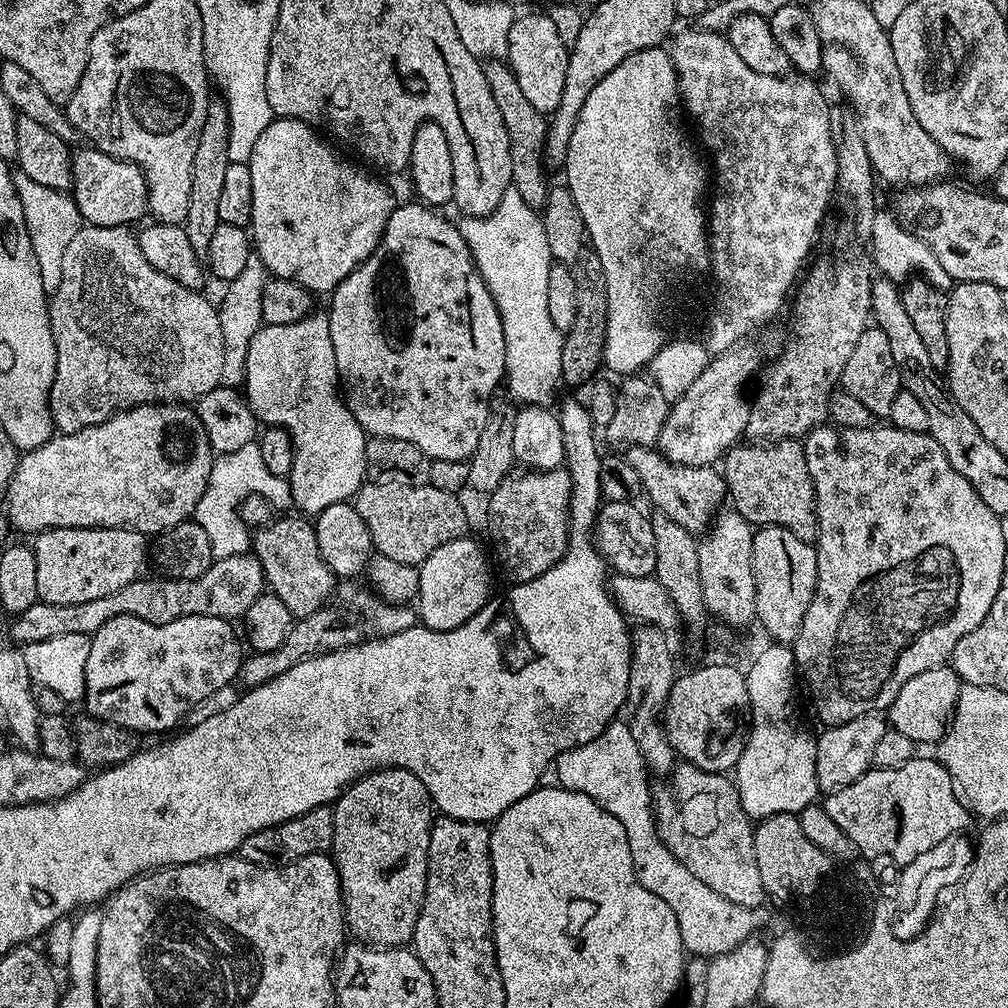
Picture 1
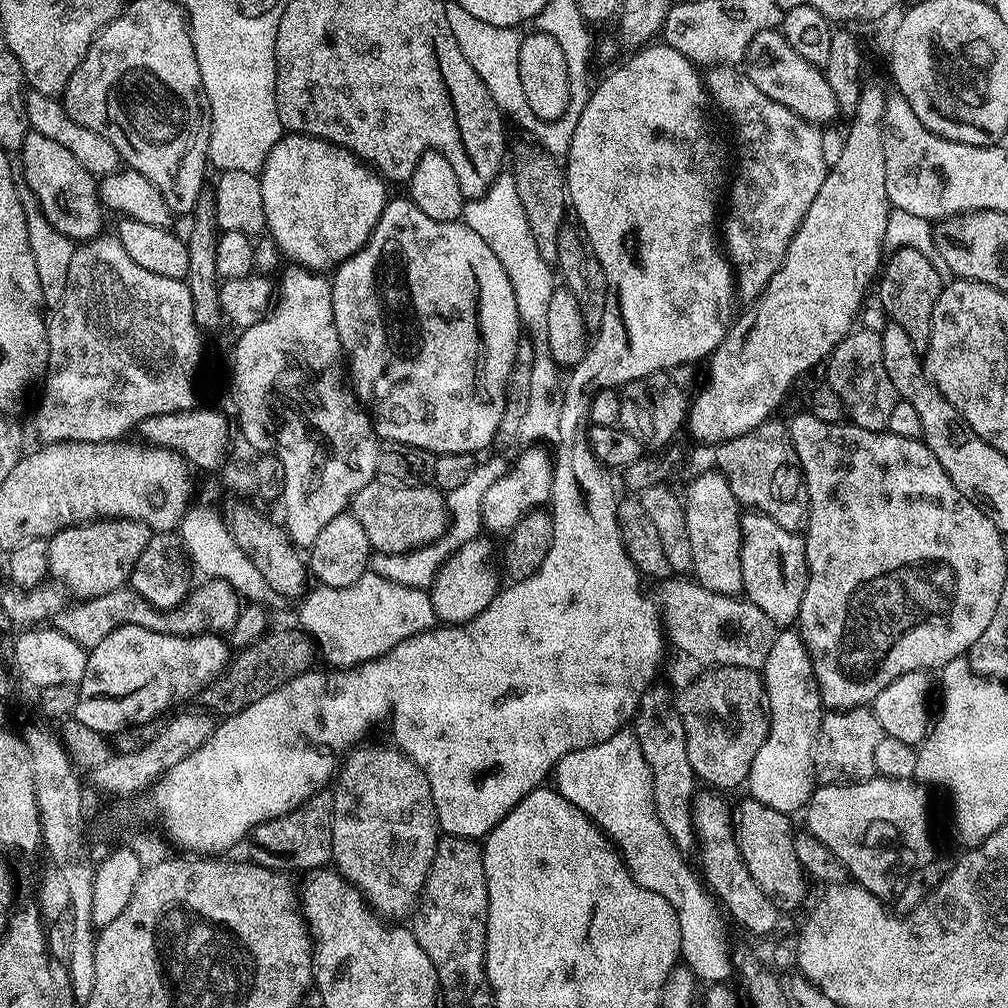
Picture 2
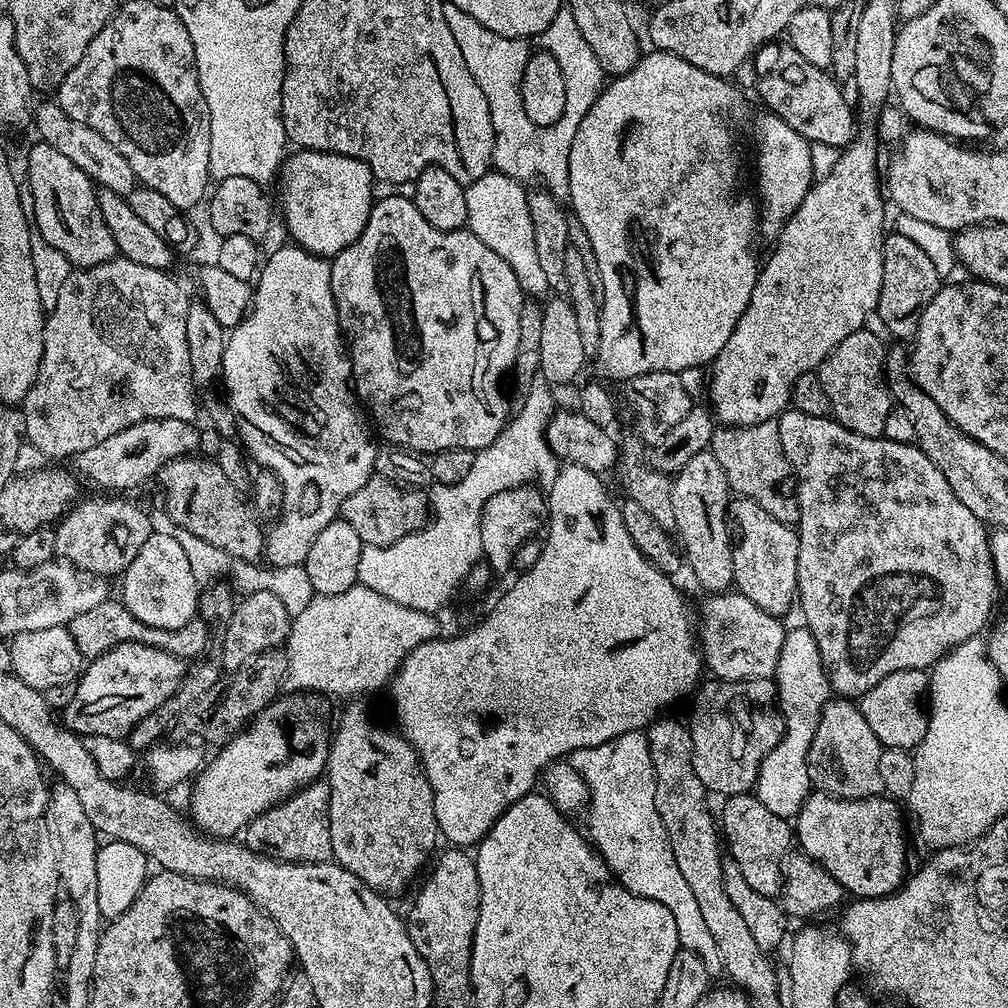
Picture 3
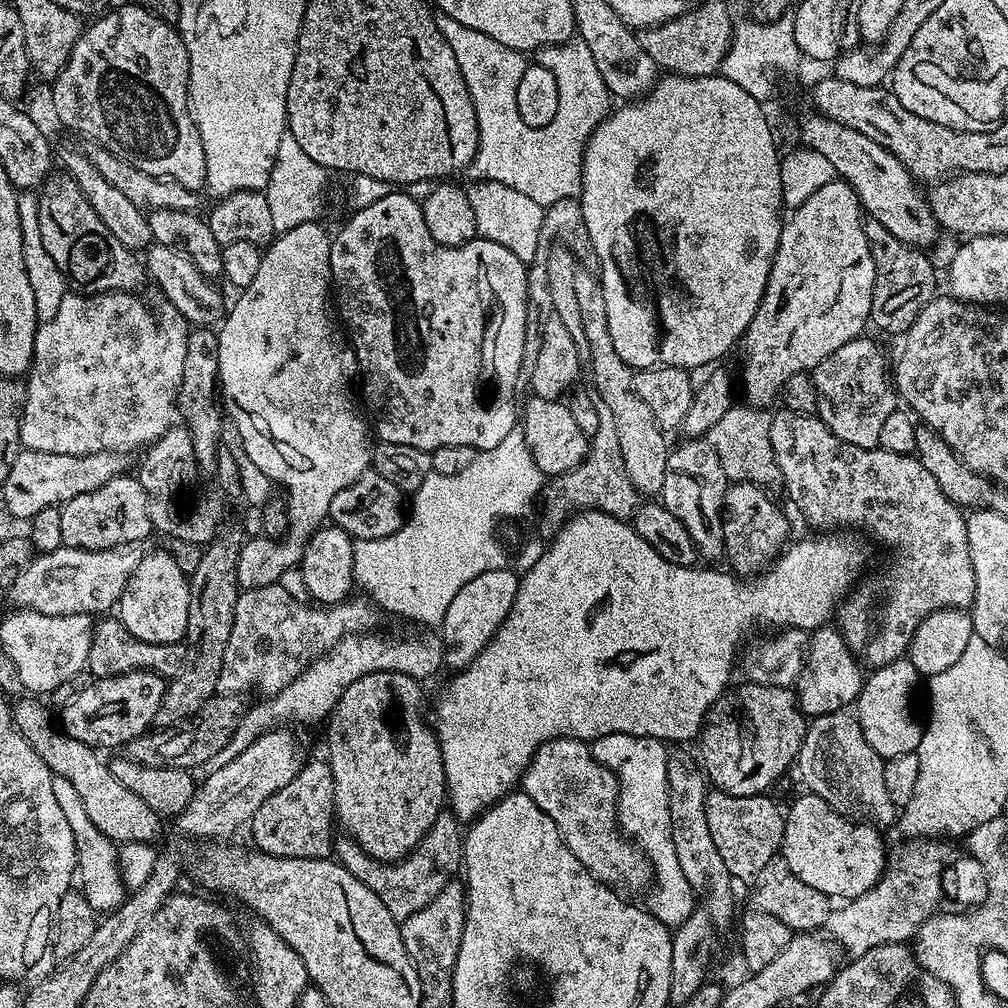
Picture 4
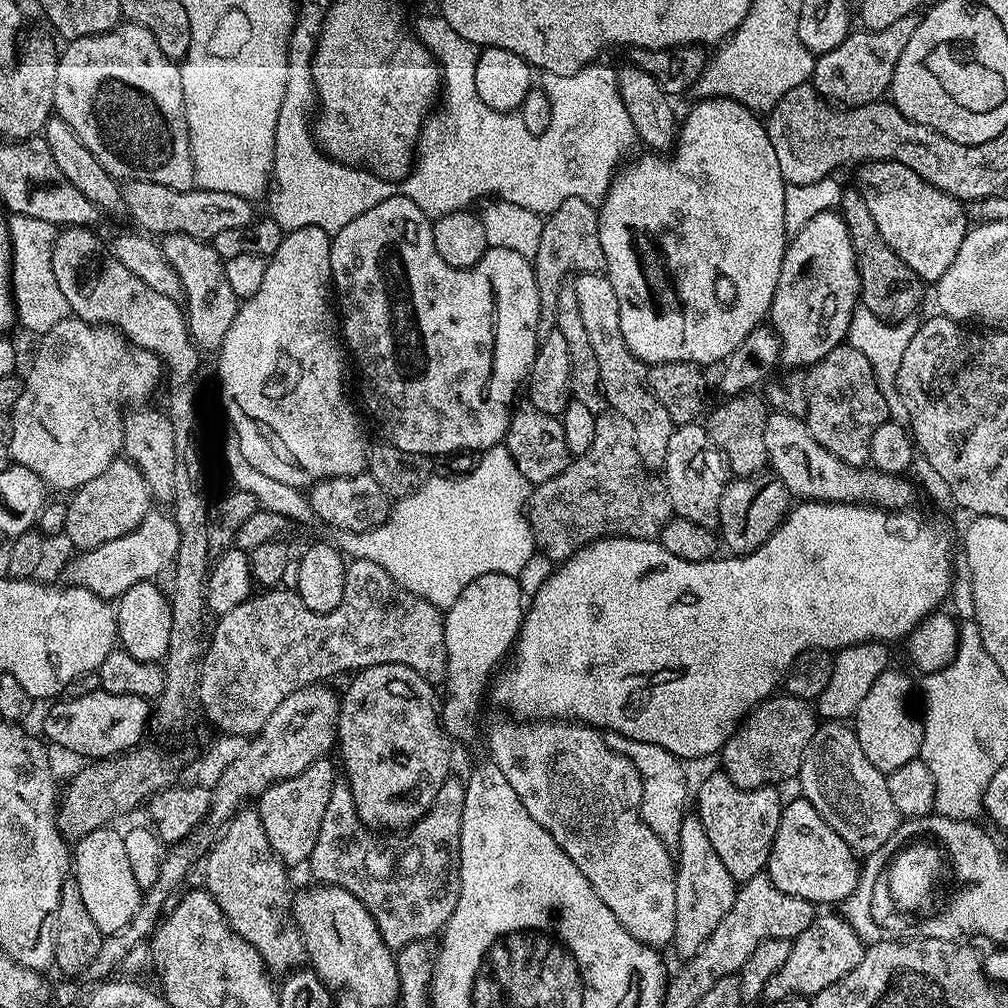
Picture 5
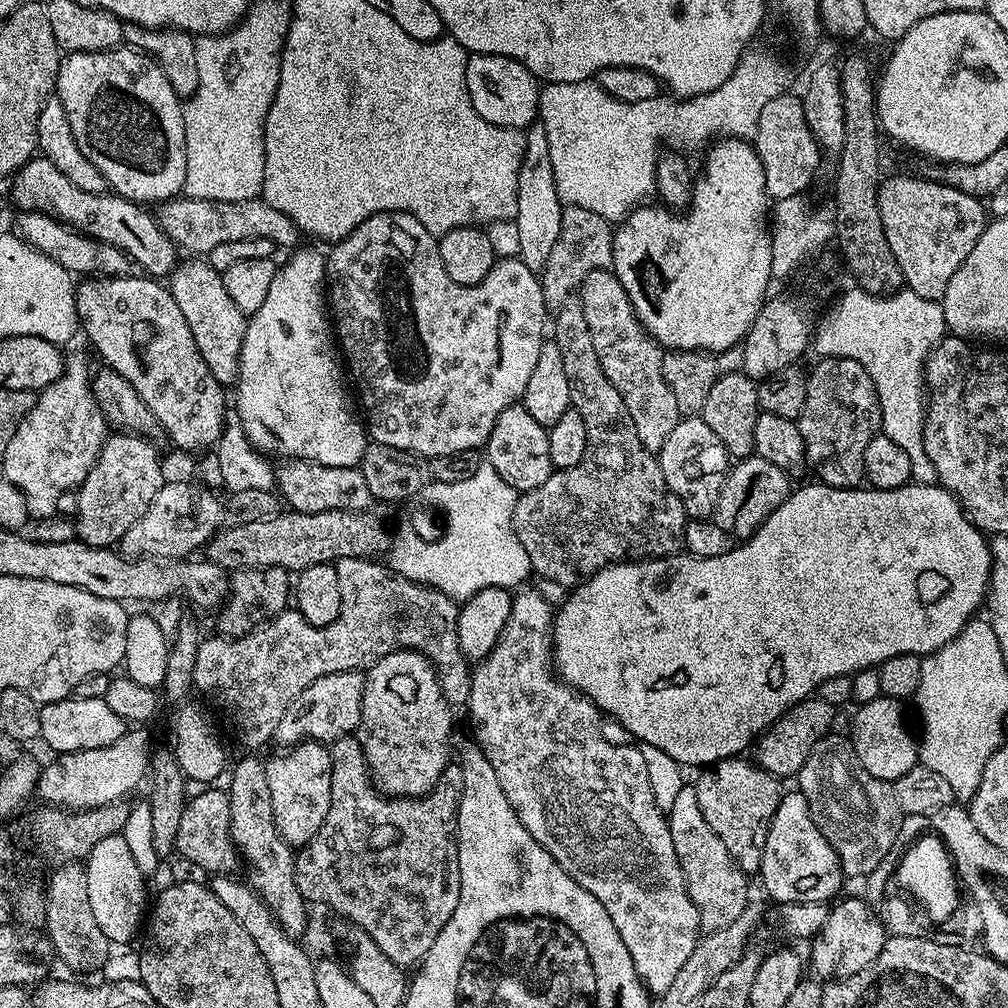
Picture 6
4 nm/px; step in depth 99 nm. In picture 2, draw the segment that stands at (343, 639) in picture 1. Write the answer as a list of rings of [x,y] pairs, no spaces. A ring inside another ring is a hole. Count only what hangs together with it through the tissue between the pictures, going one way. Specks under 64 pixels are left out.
[[[296,626],[286,629],[284,633],[269,631],[247,648],[239,649],[229,659],[228,667],[220,673],[219,678],[200,693],[199,703],[204,703],[201,705],[205,709],[221,717],[232,716],[250,706],[250,702],[258,702],[258,698],[270,694],[270,690],[278,690],[278,686],[309,671],[315,665],[312,663],[316,658],[318,660],[318,648],[308,632]]]

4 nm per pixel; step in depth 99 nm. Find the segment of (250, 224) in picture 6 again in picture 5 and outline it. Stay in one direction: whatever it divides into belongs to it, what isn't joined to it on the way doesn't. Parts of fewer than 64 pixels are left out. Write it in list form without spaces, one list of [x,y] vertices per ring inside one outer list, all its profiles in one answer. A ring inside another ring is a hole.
[[[126,180],[122,184],[125,213],[137,224],[137,229],[157,237],[168,232],[188,234],[190,238],[212,241],[222,230],[234,230],[252,223],[253,201],[238,194],[222,194],[218,190],[193,187],[183,192],[149,180]]]

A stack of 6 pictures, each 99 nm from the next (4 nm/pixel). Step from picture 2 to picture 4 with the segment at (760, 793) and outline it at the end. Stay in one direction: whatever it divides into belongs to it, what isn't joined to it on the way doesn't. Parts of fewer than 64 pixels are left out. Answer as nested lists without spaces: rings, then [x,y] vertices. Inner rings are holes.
[[[835,627],[815,629],[808,638],[804,670],[798,681],[798,699],[805,717],[839,712],[845,706],[855,705],[866,679],[865,673],[860,671],[861,665]]]

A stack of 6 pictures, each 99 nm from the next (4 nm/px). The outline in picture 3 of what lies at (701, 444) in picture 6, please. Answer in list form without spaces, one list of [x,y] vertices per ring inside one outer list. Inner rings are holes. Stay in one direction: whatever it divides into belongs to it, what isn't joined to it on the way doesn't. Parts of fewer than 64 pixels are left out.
[[[709,450],[694,454],[672,481],[674,498],[674,532],[682,545],[682,556],[692,567],[696,580],[708,594],[727,592],[733,587],[734,562],[732,550],[734,536],[730,531],[730,489],[722,466]]]

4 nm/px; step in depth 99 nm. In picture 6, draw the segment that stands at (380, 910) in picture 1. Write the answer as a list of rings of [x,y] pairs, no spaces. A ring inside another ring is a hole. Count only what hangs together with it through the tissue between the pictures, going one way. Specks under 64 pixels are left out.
[[[409,648],[386,654],[377,664],[367,669],[362,696],[362,718],[358,739],[372,774],[372,783],[386,796],[425,796],[432,791],[447,770],[452,752],[453,705],[444,697],[440,678],[432,661]]]

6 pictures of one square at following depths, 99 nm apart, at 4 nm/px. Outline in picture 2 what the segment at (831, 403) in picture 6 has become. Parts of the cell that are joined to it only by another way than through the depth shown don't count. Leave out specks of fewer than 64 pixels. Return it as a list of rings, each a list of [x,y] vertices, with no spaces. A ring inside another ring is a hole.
[[[860,328],[848,333],[836,349],[828,355],[826,382],[842,398],[847,419],[860,428],[871,432],[885,431],[890,422],[890,410],[894,410],[898,399],[894,382],[886,374],[886,362],[882,362],[882,338],[877,329]]]

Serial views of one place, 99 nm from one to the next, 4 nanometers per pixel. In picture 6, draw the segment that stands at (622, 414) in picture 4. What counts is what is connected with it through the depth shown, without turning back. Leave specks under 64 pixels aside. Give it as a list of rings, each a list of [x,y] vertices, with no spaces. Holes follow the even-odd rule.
[[[607,268],[590,270],[580,283],[578,295],[586,323],[590,325],[590,339],[598,353],[598,362],[602,362],[602,374],[606,374],[606,378],[614,382],[614,390],[622,394],[622,402],[626,402],[626,410],[630,410],[630,418],[634,418],[634,430],[638,430],[642,446],[653,454],[659,453],[674,426],[682,419],[674,393],[666,386],[666,378],[662,378],[665,349],[641,326],[615,272]]]

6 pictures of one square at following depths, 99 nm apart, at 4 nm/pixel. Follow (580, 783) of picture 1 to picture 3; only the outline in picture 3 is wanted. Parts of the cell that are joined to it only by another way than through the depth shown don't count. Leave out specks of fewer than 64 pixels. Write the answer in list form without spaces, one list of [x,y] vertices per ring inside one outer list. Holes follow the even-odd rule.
[[[643,731],[627,732],[615,736],[610,742],[602,742],[602,746],[590,746],[574,750],[570,757],[574,770],[586,782],[588,787],[587,835],[608,869],[614,873],[615,879],[626,890],[641,896],[646,892],[646,802],[648,802],[648,784],[656,784],[654,778],[654,762],[650,762],[650,746],[648,737]]]

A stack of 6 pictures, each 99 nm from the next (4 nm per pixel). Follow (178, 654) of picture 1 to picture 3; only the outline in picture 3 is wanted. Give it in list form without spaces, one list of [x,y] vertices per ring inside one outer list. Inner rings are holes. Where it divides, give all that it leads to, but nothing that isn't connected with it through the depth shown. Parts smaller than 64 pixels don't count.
[[[122,642],[106,650],[106,654],[87,661],[75,681],[76,693],[70,706],[62,710],[62,722],[81,738],[121,738],[178,690],[185,671],[185,661],[164,649],[138,642]]]

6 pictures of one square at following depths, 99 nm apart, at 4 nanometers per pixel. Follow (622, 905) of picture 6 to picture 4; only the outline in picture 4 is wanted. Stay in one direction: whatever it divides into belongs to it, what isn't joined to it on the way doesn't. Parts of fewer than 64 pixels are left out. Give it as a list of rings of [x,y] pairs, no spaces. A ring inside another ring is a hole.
[[[558,738],[543,744],[532,755],[524,771],[522,791],[542,811],[550,814],[550,822],[558,826],[558,834],[562,834],[570,854],[574,854],[574,858],[586,866],[595,880],[624,894],[643,893],[649,887],[651,864],[620,831],[616,822],[620,784],[611,770],[593,758],[592,749],[585,741]]]

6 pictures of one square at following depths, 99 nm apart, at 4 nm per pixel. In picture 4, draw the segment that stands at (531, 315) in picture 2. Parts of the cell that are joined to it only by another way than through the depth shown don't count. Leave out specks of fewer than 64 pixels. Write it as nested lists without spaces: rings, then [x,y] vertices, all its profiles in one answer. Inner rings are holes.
[[[476,180],[466,188],[470,198],[470,206],[474,209],[474,222],[477,233],[490,242],[498,242],[498,246],[506,246],[526,266],[532,263],[538,251],[539,231],[544,225],[545,205],[534,202],[534,198],[526,198],[526,194],[502,186],[502,182],[493,180]]]

